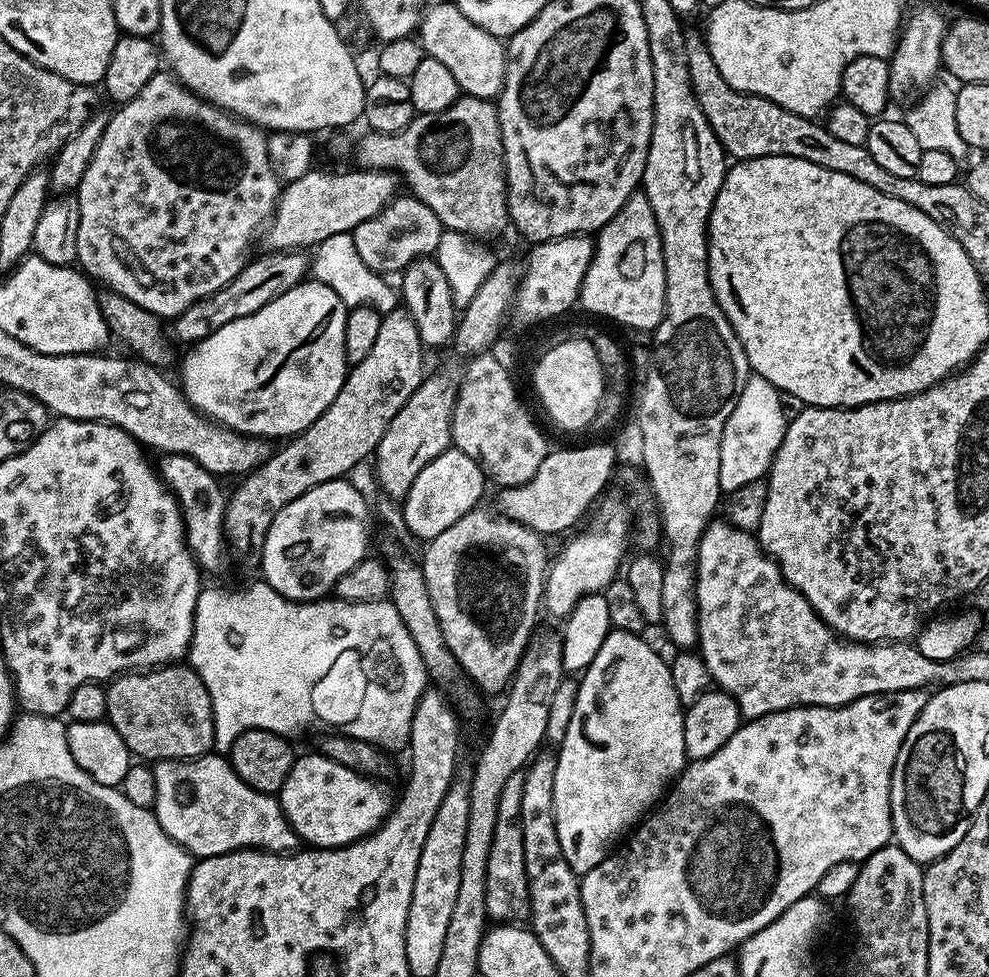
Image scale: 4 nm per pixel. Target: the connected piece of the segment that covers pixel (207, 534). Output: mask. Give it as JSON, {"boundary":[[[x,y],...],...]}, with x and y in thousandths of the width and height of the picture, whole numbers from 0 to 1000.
{"boundary":[[[167,466],[160,483],[167,495],[174,501],[175,508],[182,515],[182,525],[186,528],[186,548],[190,562],[198,570],[199,577],[207,586],[222,585],[233,573],[233,561],[226,547],[226,521],[229,504],[222,501],[223,492],[209,483],[200,473],[187,467]]]}

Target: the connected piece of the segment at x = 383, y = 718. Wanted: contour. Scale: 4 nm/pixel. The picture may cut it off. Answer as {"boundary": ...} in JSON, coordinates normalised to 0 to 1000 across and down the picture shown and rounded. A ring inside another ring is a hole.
{"boundary":[[[260,596],[244,606],[225,606],[222,602],[203,601],[196,628],[196,645],[194,659],[190,663],[189,679],[204,694],[208,706],[214,715],[216,731],[217,769],[222,772],[234,771],[235,760],[246,751],[260,745],[270,749],[288,748],[290,741],[295,741],[299,749],[324,749],[323,751],[343,751],[354,755],[366,755],[370,759],[385,767],[407,767],[413,760],[413,752],[417,746],[419,727],[425,718],[425,711],[434,703],[433,687],[429,685],[427,669],[423,669],[423,661],[419,661],[419,653],[415,653],[415,645],[406,637],[406,628],[396,619],[395,613],[375,614],[374,616],[350,616],[339,612],[326,614],[290,614],[281,604],[272,598]]]}

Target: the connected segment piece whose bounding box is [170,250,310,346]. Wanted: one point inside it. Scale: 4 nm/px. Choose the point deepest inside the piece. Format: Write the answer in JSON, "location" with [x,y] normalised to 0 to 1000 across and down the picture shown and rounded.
{"location":[263,288]}

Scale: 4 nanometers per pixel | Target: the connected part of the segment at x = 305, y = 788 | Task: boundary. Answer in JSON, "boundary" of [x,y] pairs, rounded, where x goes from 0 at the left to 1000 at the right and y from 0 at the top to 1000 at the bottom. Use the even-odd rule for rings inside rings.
{"boundary":[[[323,772],[300,773],[296,777],[293,792],[289,792],[289,800],[283,806],[281,812],[283,828],[287,831],[287,836],[293,841],[300,857],[308,865],[316,868],[345,868],[372,856],[392,838],[394,834],[392,811],[386,803],[380,801],[384,800],[371,794],[365,794],[358,787],[346,784],[329,774]]]}

